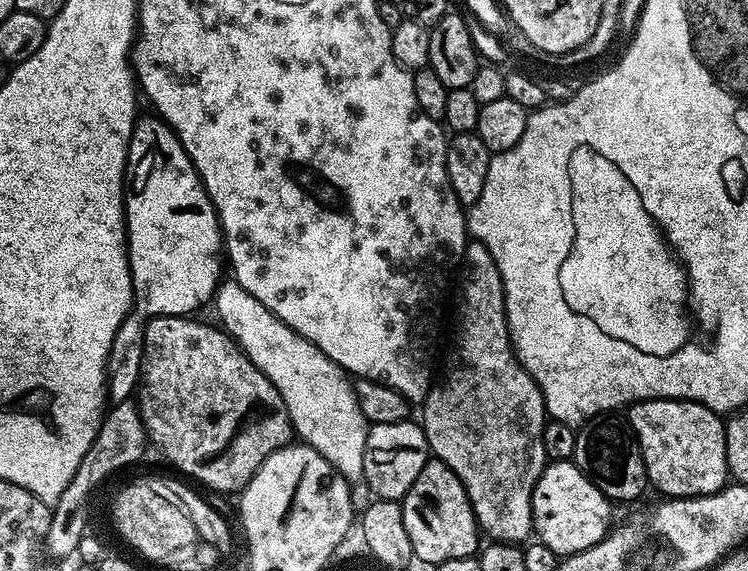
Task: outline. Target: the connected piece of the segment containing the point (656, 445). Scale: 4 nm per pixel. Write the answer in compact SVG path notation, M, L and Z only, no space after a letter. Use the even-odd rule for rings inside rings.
M640 400L627 409L626 419L640 442L640 453L648 472L649 485L664 492L660 494L668 498L705 496L720 491L729 483L725 421L706 406L696 404L693 400Z

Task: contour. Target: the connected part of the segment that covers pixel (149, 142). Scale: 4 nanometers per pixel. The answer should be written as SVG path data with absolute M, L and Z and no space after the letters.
M141 115L137 119L128 147L124 222L128 225L128 265L132 290L140 291L140 305L147 312L157 312L159 316L188 316L199 313L196 311L215 297L216 288L222 282L220 260L222 264L225 239L214 206L182 142L159 115L151 115Z

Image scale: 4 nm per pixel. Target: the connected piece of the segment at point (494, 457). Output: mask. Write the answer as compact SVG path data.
M475 242L469 243L468 247L464 249L462 272L463 268L464 277L460 280L460 301L456 304L456 337L452 340L452 353L449 354L448 361L444 364L444 373L441 376L439 373L432 389L428 391L428 397L422 402L422 408L424 408L422 427L428 439L431 455L437 460L446 462L446 466L450 466L450 470L454 470L454 474L458 474L458 478L470 498L470 506L474 510L476 523L480 525L481 533L489 541L520 546L533 535L532 495L544 465L549 463L546 446L544 445L544 425L546 423L544 399L542 398L542 390L538 390L534 378L530 378L528 371L520 365L516 352L512 349L506 316L506 298L504 297L504 287L502 286L502 274L498 272L498 266L494 262L488 247Z

